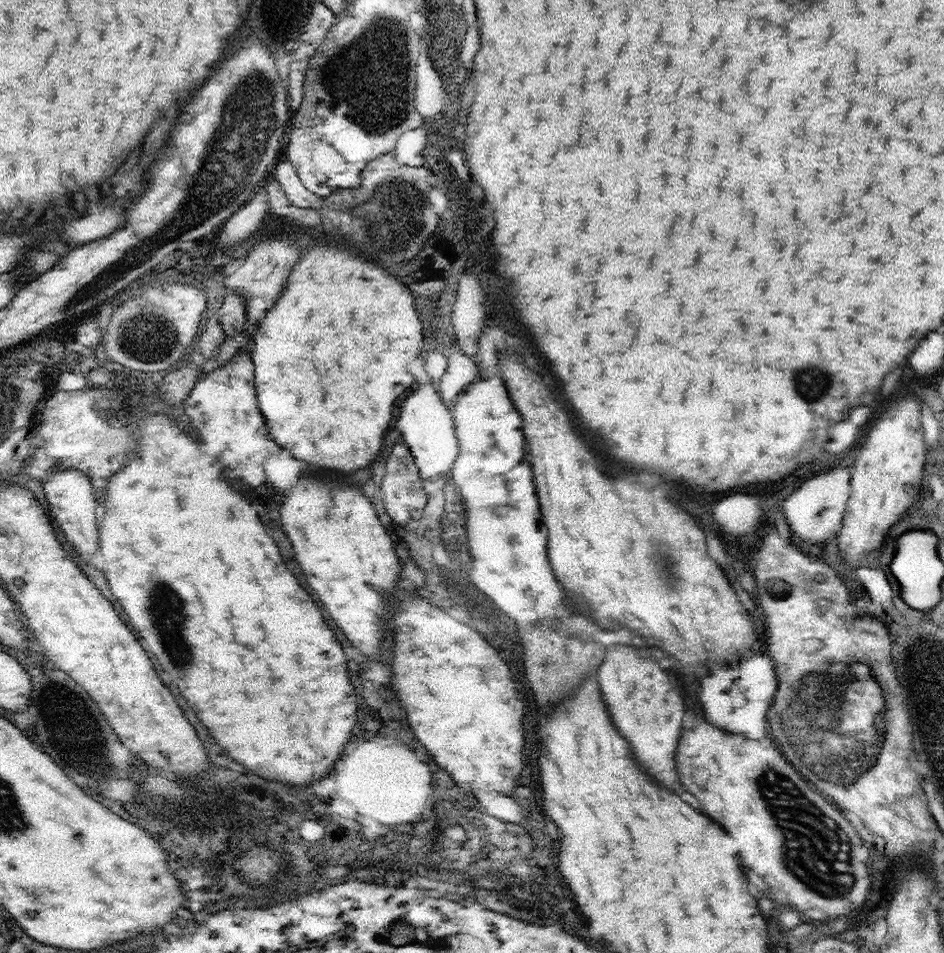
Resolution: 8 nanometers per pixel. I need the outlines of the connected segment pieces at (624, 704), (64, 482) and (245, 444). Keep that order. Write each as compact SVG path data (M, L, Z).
M613 644L607 648L607 654L597 670L601 698L607 706L607 712L619 728L619 734L631 744L631 752L635 760L655 778L659 784L671 788L675 794L681 794L683 788L675 774L673 752L677 746L681 716L683 716L683 692L673 690L679 688L679 682L661 670L655 660L641 658L637 648Z
M65 470L55 474L53 480L43 484L43 488L45 488L47 502L51 506L51 514L55 516L55 522L63 530L67 542L73 544L81 560L93 560L95 554L101 550L101 530L97 526L97 514L95 514L99 500L89 476L81 470Z
M237 354L233 360L201 378L185 398L183 412L189 416L203 444L207 444L229 470L235 470L235 476L241 482L249 486L259 486L265 482L261 464L279 448L267 436L263 416L259 414L255 396L255 366L251 354Z

